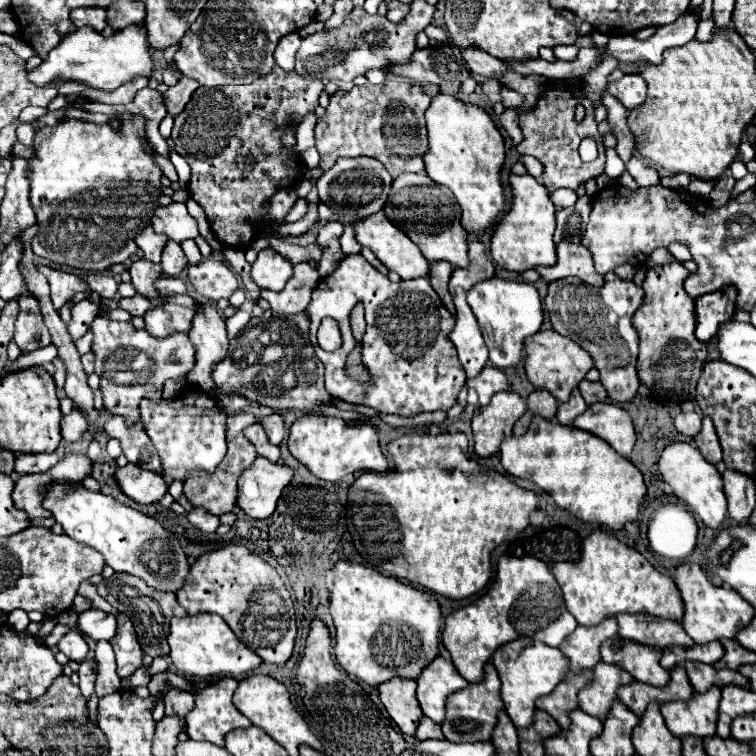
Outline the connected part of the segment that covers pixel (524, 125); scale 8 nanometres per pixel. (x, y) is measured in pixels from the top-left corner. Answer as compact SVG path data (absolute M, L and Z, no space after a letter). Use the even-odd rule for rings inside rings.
M572 78L572 80L550 80L544 86L542 94L538 96L534 110L520 114L520 128L522 128L524 138L516 146L516 150L520 154L530 154L542 162L542 166L544 166L542 184L550 192L554 192L558 188L576 190L578 186L586 184L590 178L598 178L606 166L606 148L604 148L602 140L598 140L598 158L594 162L582 162L578 156L580 140L584 136L598 136L596 120L594 120L594 102L592 100L580 100L578 92L572 90L578 82L580 80L576 80L576 78ZM578 104L582 104L586 108L586 120L582 124L574 124L574 120L572 120L574 108Z

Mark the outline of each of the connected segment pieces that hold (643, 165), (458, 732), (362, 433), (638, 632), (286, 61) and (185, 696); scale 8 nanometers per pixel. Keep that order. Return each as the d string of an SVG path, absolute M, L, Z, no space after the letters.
M634 156L628 164L626 164L626 170L634 176L634 180L640 184L640 186L658 186L662 176L656 168L650 166L650 162L646 162L644 158L638 158Z
M492 662L484 664L484 678L482 682L468 684L464 690L448 696L446 702L446 718L442 722L444 738L450 742L480 742L490 740L490 734L496 726L496 716L504 708L500 698L500 678Z
M306 414L298 418L288 434L288 450L292 456L304 464L316 478L326 482L338 482L346 474L366 470L366 472L386 472L388 460L380 450L378 432L372 426L350 424L342 418Z
M618 614L618 634L628 640L636 640L640 644L650 646L692 646L692 638L688 638L686 630L676 620L662 620L650 614Z
M292 32L278 42L278 48L274 52L274 60L282 70L294 70L294 56L296 56L296 50L300 48L300 40L302 40L300 34Z
M168 688L168 692L164 694L164 704L166 704L166 714L176 714L176 718L180 718L180 722L182 722L182 730L186 730L184 716L192 710L194 696L184 690Z

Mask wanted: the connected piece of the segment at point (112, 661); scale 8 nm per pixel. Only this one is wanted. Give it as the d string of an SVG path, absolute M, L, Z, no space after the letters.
M98 642L94 650L96 660L96 694L106 696L120 688L120 676L116 674L116 658L110 642Z

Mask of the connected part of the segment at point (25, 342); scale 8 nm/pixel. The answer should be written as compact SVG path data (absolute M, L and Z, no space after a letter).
M20 296L20 314L16 320L16 332L14 342L22 350L22 354L30 354L38 348L44 348L50 344L48 328L40 316L38 302L32 296Z

